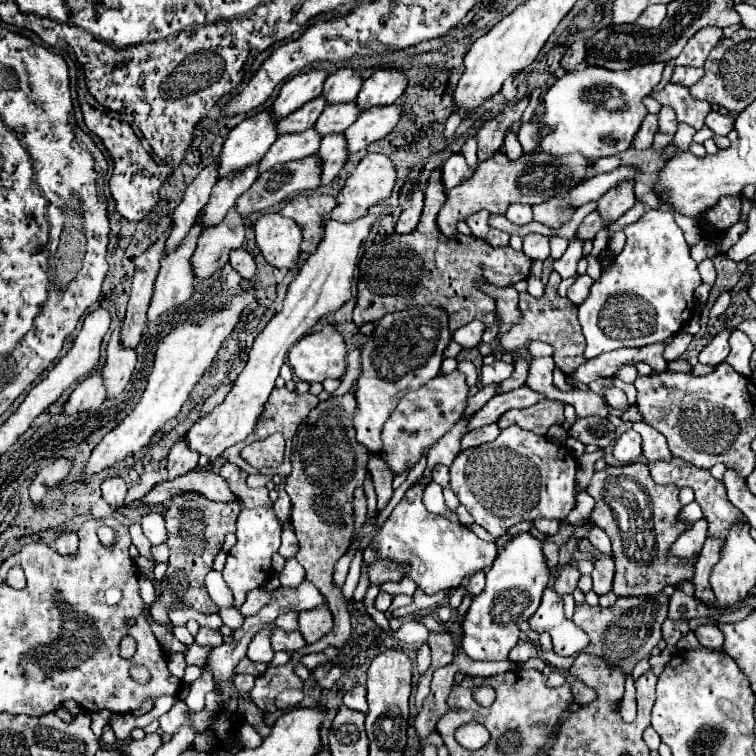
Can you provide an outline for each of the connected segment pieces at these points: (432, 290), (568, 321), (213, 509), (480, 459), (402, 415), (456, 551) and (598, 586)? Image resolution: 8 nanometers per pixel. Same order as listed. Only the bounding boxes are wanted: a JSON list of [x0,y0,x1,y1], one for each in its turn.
[[354,169,532,333],[500,271,586,373],[152,493,242,629],[450,427,576,537],[380,371,468,473],[362,485,498,595],[576,539,614,595]]

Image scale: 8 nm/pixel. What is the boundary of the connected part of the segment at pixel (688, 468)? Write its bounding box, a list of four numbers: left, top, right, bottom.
[648,457,744,543]

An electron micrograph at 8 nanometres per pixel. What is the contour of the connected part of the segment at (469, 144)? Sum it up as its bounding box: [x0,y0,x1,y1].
[462,137,478,169]

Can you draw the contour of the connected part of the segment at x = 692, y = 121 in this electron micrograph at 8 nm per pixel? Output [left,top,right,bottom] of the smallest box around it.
[650,83,712,129]

